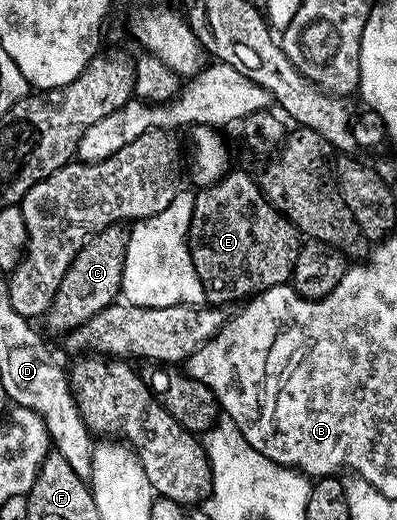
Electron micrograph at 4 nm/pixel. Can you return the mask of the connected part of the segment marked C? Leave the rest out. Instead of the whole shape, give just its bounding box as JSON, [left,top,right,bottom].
[44,223,129,335]

